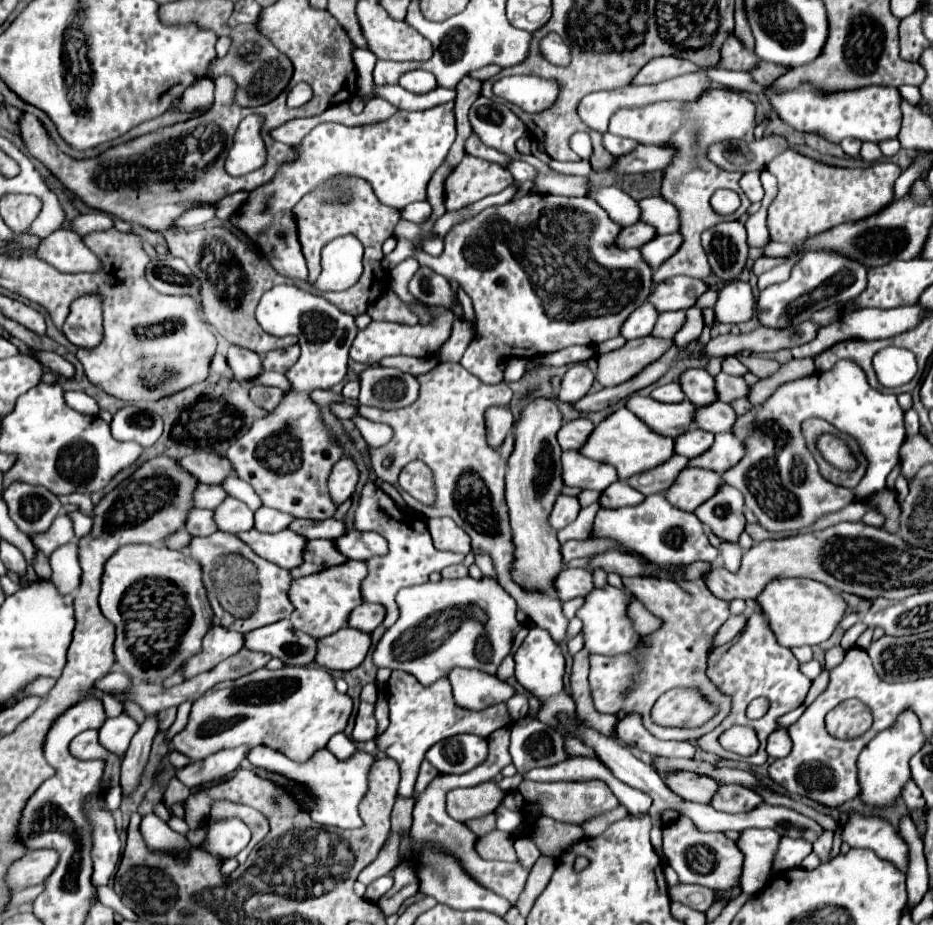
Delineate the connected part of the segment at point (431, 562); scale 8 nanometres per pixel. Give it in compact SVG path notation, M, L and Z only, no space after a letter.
M369 480L361 490L353 526L355 526L355 530L377 532L389 542L389 552L385 556L373 556L373 560L365 562L367 576L361 582L361 600L375 602L385 608L385 620L381 622L383 628L391 628L399 616L399 610L395 606L395 594L399 588L425 584L431 572L439 572L445 566L463 562L463 554L437 550L431 542L425 522L415 514L405 514L381 488L377 488L373 484L373 480Z

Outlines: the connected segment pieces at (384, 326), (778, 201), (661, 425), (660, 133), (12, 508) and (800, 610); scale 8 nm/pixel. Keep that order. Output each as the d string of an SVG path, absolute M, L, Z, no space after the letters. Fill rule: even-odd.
M445 310L431 324L405 326L405 324L399 324L399 322L371 322L365 330L359 330L357 338L353 340L349 356L355 362L367 364L367 366L379 364L381 358L385 358L385 356L399 356L399 354L407 354L407 356L433 356L433 354L439 352L439 348L451 336L453 320L455 320L453 312Z
M797 150L779 154L767 164L767 170L777 176L779 182L779 194L769 206L767 218L771 240L787 244L795 244L837 224L871 216L893 204L893 184L901 174L895 162L875 162L867 168L841 168L807 158Z
M633 394L625 402L625 406L641 422L653 428L653 432L661 436L665 434L669 438L675 438L681 432L685 432L691 426L693 414L695 414L695 404L691 404L689 400L683 400L679 404L663 404L653 398L643 398L639 394Z
M707 88L705 94L701 94L693 102L673 102L671 100L671 102L649 104L645 108L621 108L611 116L611 122L609 122L611 134L637 140L639 144L645 144L645 146L649 146L649 144L661 146L661 148L669 146L675 150L673 164L669 164L669 168L665 168L663 178L661 178L661 196L665 200L673 202L673 206L679 210L679 216L681 216L679 232L683 236L683 244L669 260L665 260L665 264L661 264L659 270L653 272L653 282L661 282L661 280L667 280L667 278L679 276L679 274L681 276L701 276L701 278L707 278L711 274L707 254L701 248L701 232L717 226L719 222L741 218L747 212L747 208L751 206L751 202L739 186L743 172L729 172L729 170L719 168L717 164L713 164L707 158L707 150L711 144L731 140L731 138L743 140L743 142L753 142L755 126L757 126L755 104L747 96L743 96L741 92L731 90L731 88ZM719 188L735 190L741 196L741 208L735 214L721 216L711 208L709 198Z
M15 482L3 492L3 500L7 502L11 520L27 536L45 532L61 512L57 496L41 486Z
M781 578L769 582L769 586L755 598L761 606L763 614L769 620L769 628L773 630L777 642L785 648L795 646L817 646L825 642L835 626L839 624L841 616L845 614L845 602L837 592L829 586L809 580L809 578Z

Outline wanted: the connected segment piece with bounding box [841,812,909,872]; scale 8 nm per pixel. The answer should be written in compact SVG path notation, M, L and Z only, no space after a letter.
M852 812L847 826L843 828L841 840L851 848L871 849L879 858L897 864L903 872L907 870L909 846L881 818L866 818Z

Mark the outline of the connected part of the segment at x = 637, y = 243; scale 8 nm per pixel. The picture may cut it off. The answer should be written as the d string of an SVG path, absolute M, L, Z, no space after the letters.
M643 222L631 224L623 228L617 236L617 246L619 248L641 248L645 242L649 242L655 236L655 230Z

